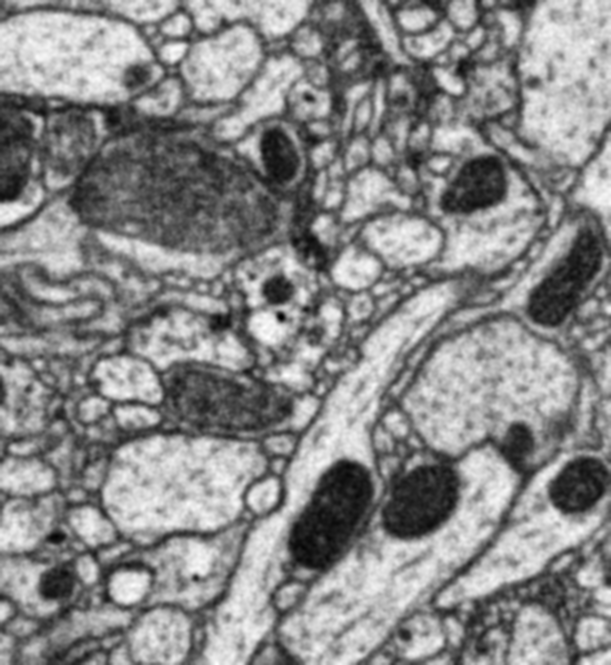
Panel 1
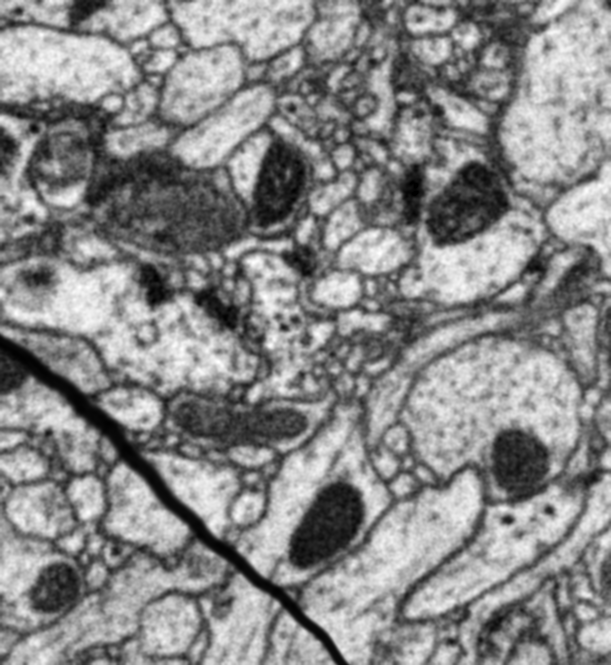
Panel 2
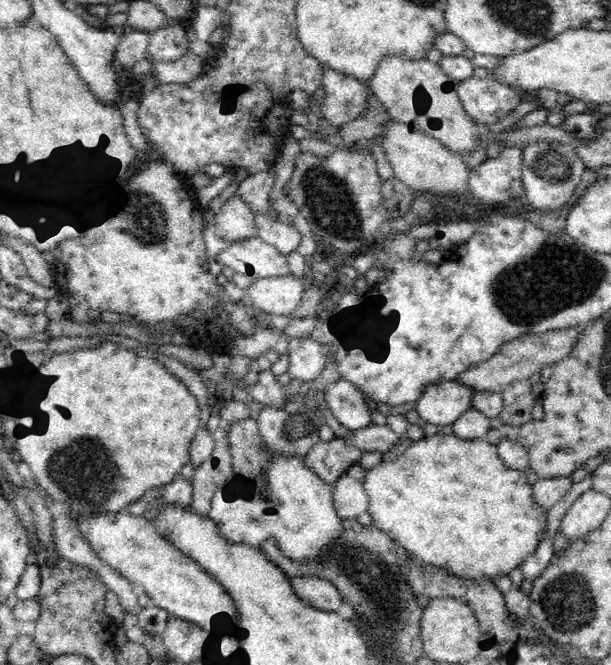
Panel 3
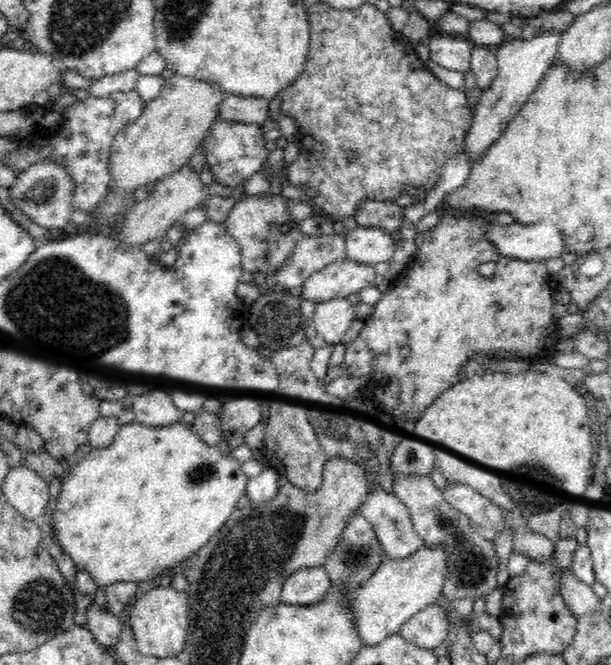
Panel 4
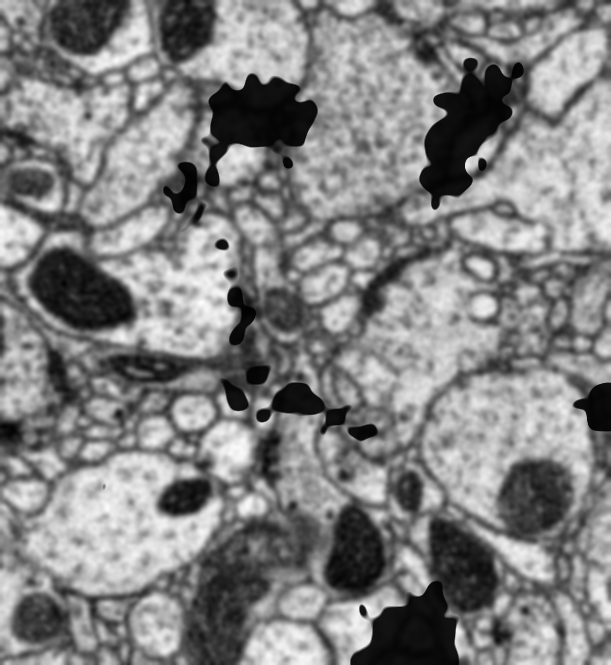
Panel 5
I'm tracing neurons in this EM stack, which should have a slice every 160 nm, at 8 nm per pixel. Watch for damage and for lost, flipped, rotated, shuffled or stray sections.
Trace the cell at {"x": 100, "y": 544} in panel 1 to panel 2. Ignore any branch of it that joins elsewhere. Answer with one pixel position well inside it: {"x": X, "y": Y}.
{"x": 88, "y": 494}

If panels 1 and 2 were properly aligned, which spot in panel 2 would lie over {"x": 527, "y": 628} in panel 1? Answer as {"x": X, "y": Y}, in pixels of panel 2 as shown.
{"x": 520, "y": 635}

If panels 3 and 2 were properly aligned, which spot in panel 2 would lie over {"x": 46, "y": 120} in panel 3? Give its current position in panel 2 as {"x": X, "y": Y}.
{"x": 562, "y": 122}

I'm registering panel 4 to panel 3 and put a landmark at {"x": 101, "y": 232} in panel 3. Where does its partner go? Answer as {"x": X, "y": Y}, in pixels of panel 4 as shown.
{"x": 506, "y": 242}

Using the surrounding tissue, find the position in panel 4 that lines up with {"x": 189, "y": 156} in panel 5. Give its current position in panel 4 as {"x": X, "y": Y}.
{"x": 186, "y": 165}

